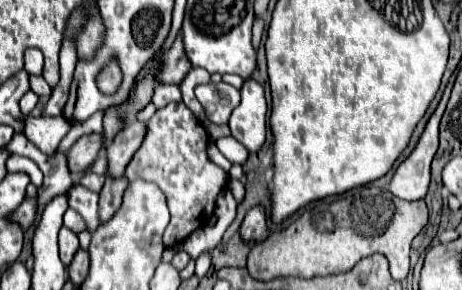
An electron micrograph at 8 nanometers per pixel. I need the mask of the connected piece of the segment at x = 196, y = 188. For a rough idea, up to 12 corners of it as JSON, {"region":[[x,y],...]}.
{"region":[[183,102],[157,110],[125,176],[155,182],[171,208],[163,244],[215,208],[227,174]]}

